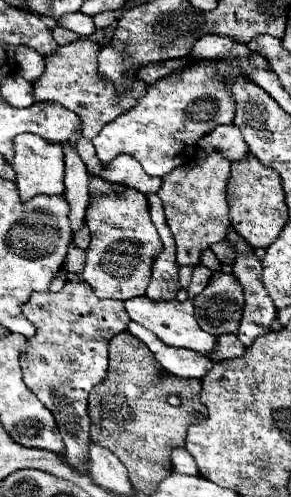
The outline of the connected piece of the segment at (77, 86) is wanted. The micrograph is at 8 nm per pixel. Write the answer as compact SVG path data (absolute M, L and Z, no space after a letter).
M80 39L76 43L60 47L52 57L46 61L46 71L42 77L34 83L34 97L36 101L56 101L62 107L74 111L82 121L82 137L92 139L106 123L114 121L124 111L130 111L136 107L136 103L146 95L148 85L140 79L128 79L128 85L124 93L118 93L112 83L108 83L98 73L96 55L100 51L100 45L92 43L90 39Z

